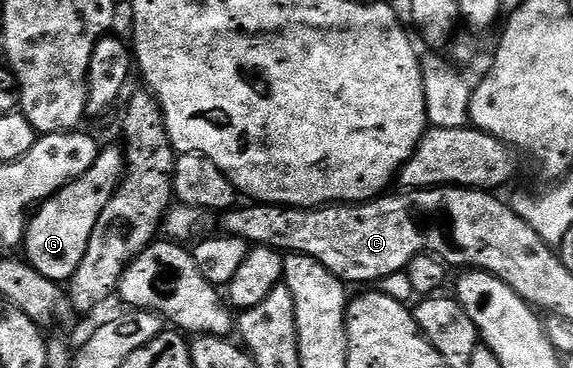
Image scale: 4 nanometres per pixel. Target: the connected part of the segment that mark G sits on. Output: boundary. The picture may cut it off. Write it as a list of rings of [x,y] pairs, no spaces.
[[[102,146],[97,152],[95,165],[91,165],[83,177],[67,184],[57,195],[40,204],[28,220],[23,244],[24,258],[52,283],[68,284],[79,269],[84,253],[87,252],[88,241],[99,223],[100,214],[107,208],[125,178],[126,152],[118,147]]]

